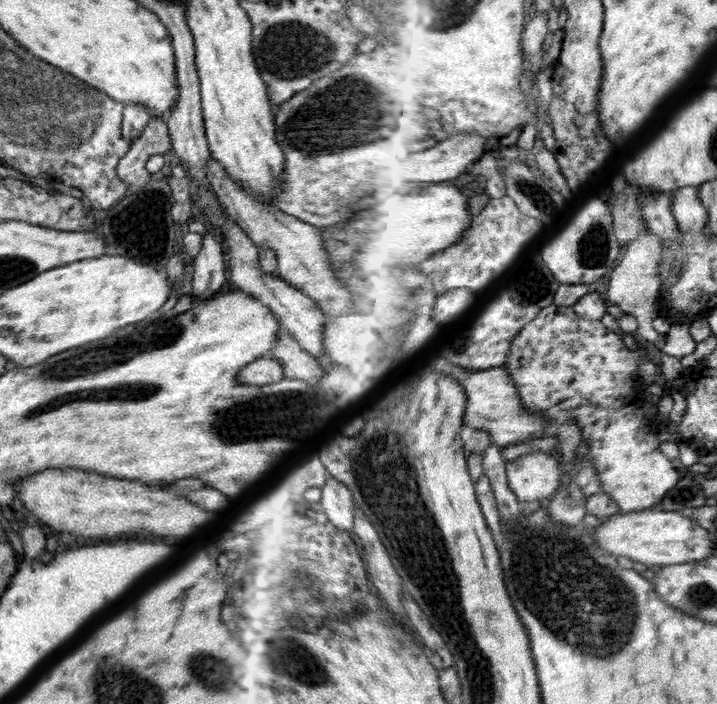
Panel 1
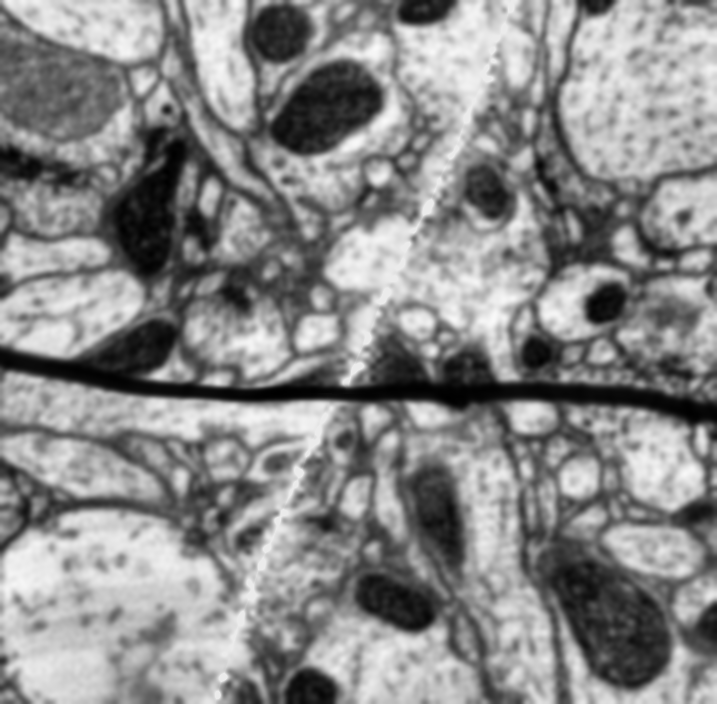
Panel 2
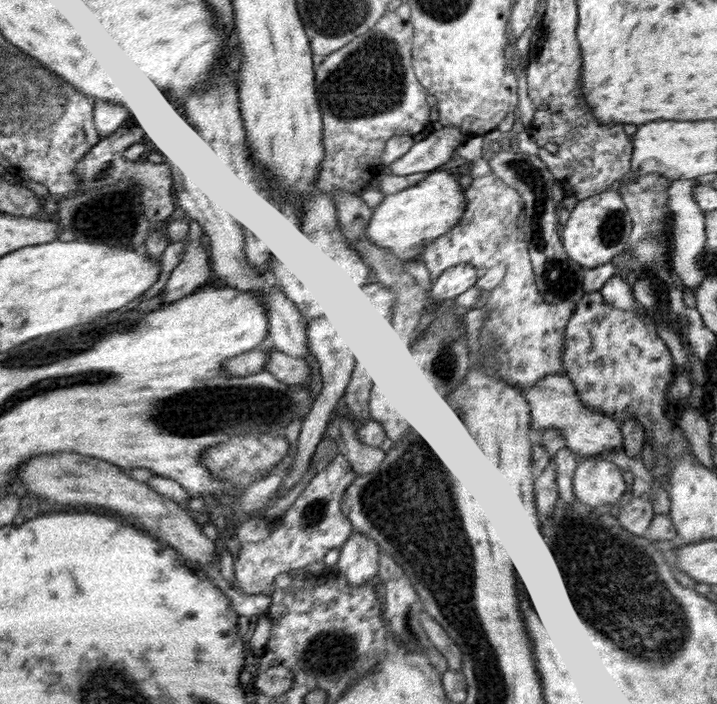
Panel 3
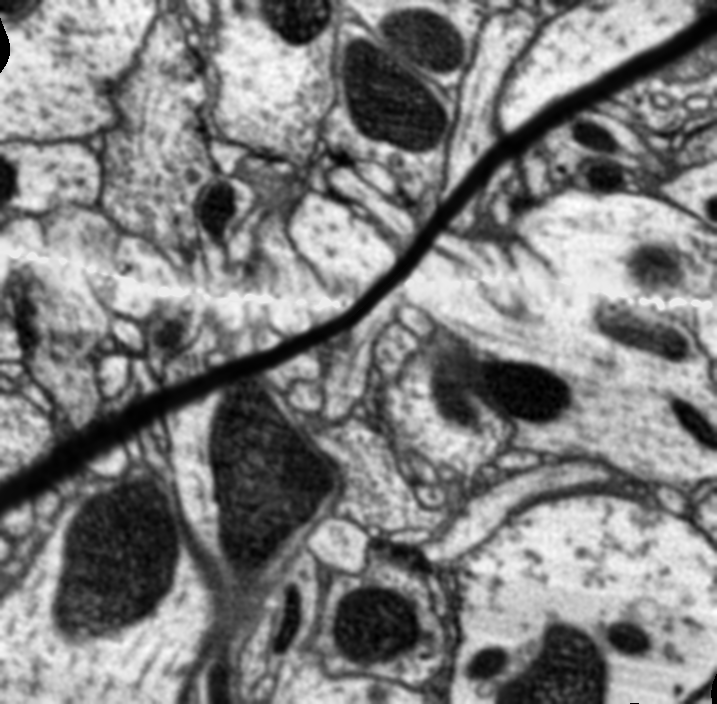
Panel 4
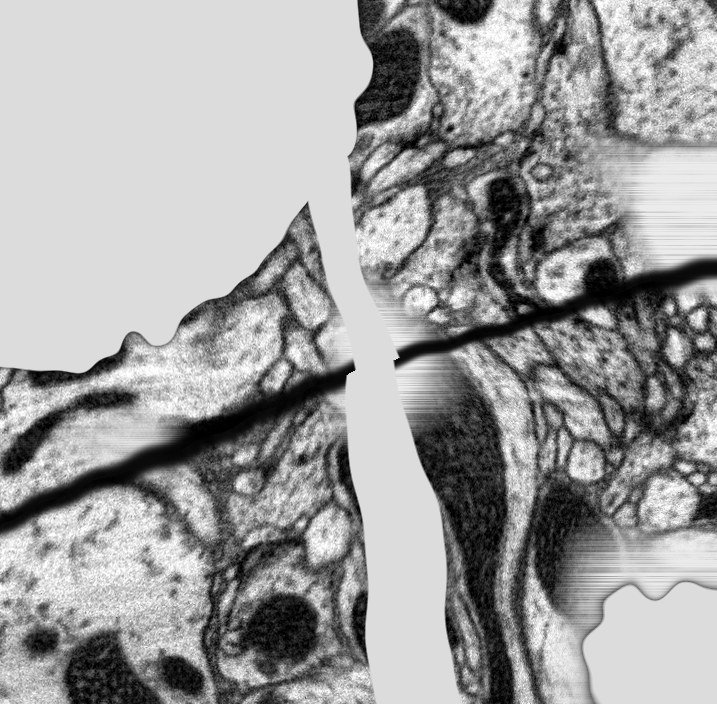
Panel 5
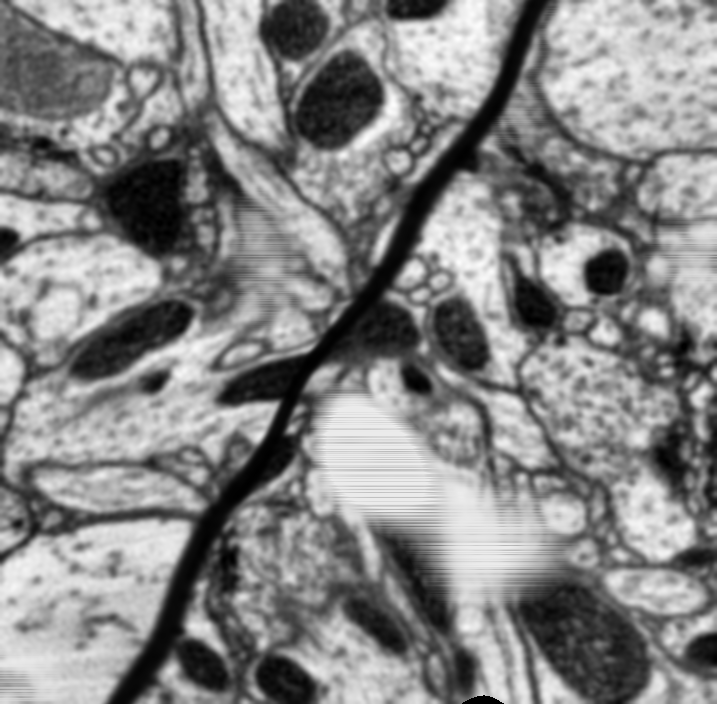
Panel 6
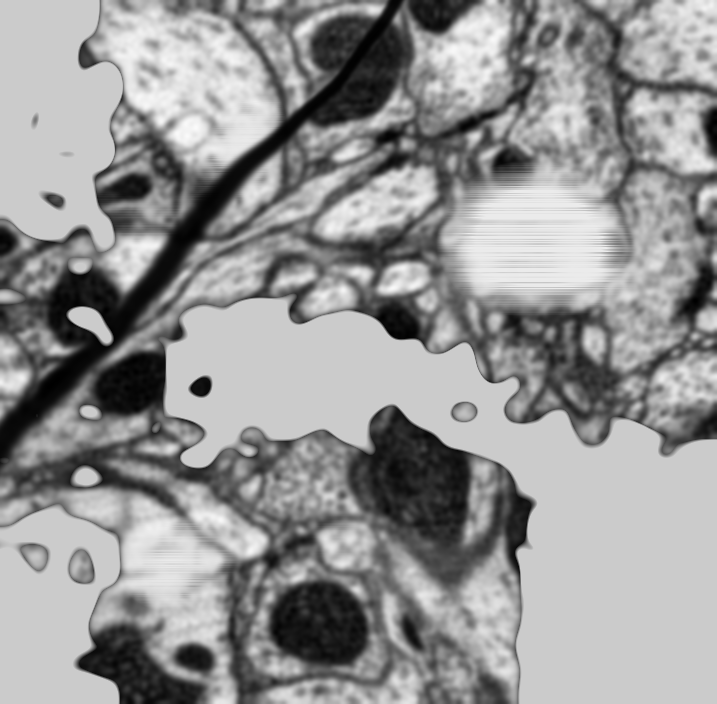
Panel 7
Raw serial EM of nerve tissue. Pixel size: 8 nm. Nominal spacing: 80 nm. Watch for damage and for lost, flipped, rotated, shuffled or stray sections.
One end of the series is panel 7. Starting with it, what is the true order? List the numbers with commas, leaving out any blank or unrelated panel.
7, 4, 5, 3, 1, 6, 2

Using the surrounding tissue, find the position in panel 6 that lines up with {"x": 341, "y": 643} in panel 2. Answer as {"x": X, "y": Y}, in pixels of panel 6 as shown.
{"x": 319, "y": 644}

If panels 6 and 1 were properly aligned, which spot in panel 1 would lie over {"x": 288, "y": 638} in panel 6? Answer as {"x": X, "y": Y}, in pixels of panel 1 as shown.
{"x": 299, "y": 620}

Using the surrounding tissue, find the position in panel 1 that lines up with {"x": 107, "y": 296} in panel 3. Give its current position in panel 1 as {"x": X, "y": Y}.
{"x": 138, "y": 307}

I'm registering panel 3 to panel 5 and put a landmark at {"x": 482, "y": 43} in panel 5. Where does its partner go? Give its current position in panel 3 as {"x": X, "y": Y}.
{"x": 462, "y": 46}

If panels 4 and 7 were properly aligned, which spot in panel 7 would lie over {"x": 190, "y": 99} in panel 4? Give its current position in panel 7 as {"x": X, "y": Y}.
{"x": 530, "y": 66}

